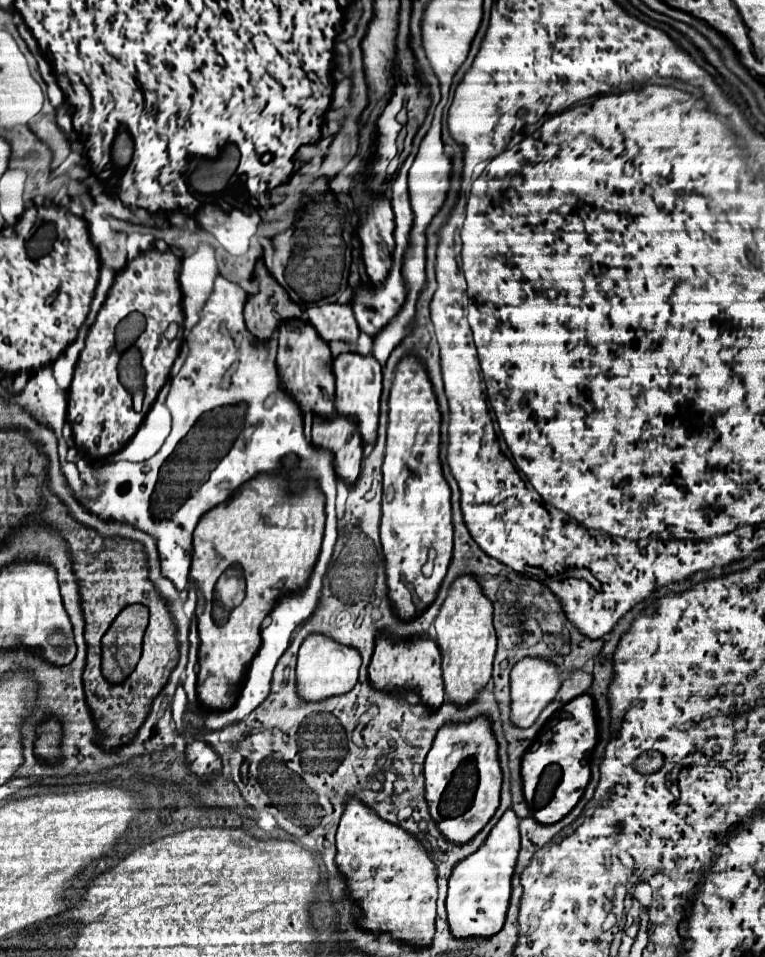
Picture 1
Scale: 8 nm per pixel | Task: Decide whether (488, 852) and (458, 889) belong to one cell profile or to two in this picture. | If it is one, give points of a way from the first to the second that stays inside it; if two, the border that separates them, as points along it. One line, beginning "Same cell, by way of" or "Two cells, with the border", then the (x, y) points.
Same cell, by way of (478, 869)

